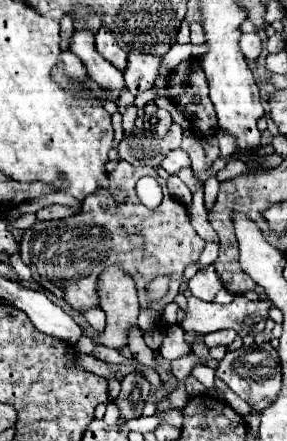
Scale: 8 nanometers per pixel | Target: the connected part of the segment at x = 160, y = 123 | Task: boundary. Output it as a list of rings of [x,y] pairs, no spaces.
[[[159,109],[159,113],[157,113],[157,135],[159,137],[163,137],[165,133],[167,133],[167,129],[171,127],[171,115],[169,115],[169,111],[165,111],[165,109]]]

